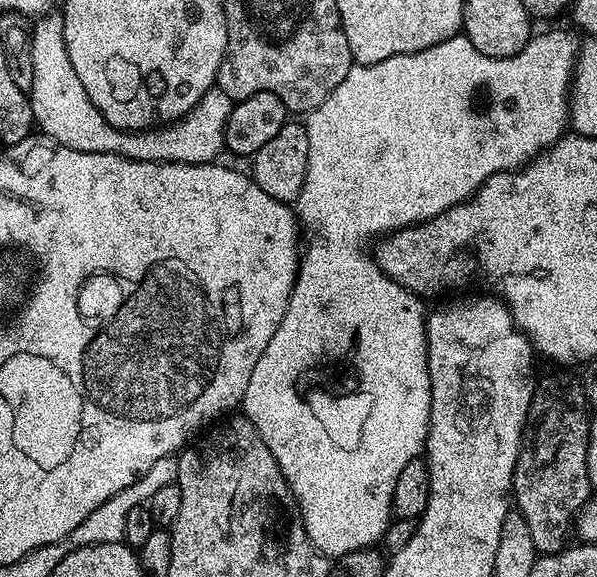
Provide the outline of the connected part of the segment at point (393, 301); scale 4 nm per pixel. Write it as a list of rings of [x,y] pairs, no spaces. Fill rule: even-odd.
[[[551,30],[548,34],[536,33],[527,41],[525,48],[521,52],[517,52],[517,56],[494,58],[493,56],[485,56],[481,52],[477,52],[477,48],[473,48],[473,44],[468,40],[466,34],[460,32],[454,38],[445,40],[441,44],[434,45],[432,48],[423,49],[421,52],[398,54],[395,57],[389,57],[388,60],[378,61],[377,64],[353,64],[349,70],[349,75],[345,76],[345,79],[329,94],[325,101],[306,117],[305,125],[307,127],[307,135],[309,136],[309,166],[306,169],[305,184],[302,185],[302,190],[295,201],[296,215],[305,237],[299,260],[299,272],[295,276],[295,287],[287,301],[285,316],[281,320],[277,332],[273,332],[273,340],[269,340],[269,348],[265,348],[265,352],[261,352],[261,360],[257,360],[257,365],[253,368],[253,376],[249,376],[249,388],[245,388],[241,410],[245,417],[257,428],[261,440],[265,440],[265,444],[269,448],[269,452],[273,452],[273,456],[277,460],[277,464],[281,468],[285,480],[291,485],[291,491],[295,494],[295,503],[299,506],[299,515],[303,518],[303,527],[309,536],[309,540],[322,554],[326,554],[328,559],[338,560],[364,547],[374,547],[382,539],[383,533],[387,531],[387,527],[393,521],[391,501],[393,500],[393,488],[397,488],[397,476],[401,476],[401,468],[405,468],[405,464],[409,464],[409,460],[420,457],[424,453],[427,440],[427,425],[429,424],[429,412],[431,411],[431,377],[429,376],[429,360],[427,359],[427,314],[425,313],[425,309],[423,310],[422,304],[424,305],[424,303],[421,301],[420,295],[411,293],[407,287],[397,284],[388,274],[384,274],[383,269],[377,265],[372,256],[371,243],[369,244],[369,242],[375,236],[377,236],[376,238],[381,238],[394,233],[396,230],[402,230],[407,226],[414,226],[419,222],[427,222],[433,216],[447,211],[449,207],[456,206],[459,202],[468,201],[471,195],[479,189],[479,186],[489,176],[499,174],[501,171],[518,170],[520,166],[527,165],[531,159],[539,157],[544,150],[564,137],[565,131],[569,126],[571,76],[575,73],[575,62],[579,59],[580,45],[580,39],[575,39],[569,31]]]

